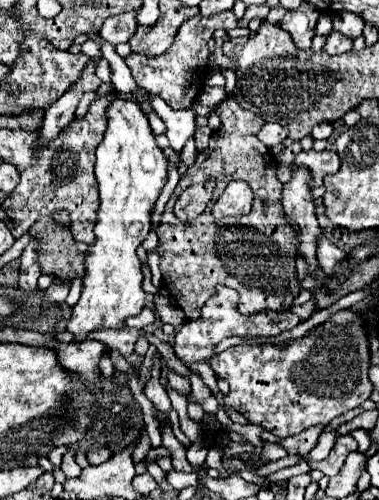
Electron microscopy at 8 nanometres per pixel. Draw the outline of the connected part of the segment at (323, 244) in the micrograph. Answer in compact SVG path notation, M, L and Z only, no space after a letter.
M325 236L317 238L317 260L319 260L319 264L321 264L327 278L333 274L335 264L343 258L345 258L345 252L339 250L333 242L329 242Z

